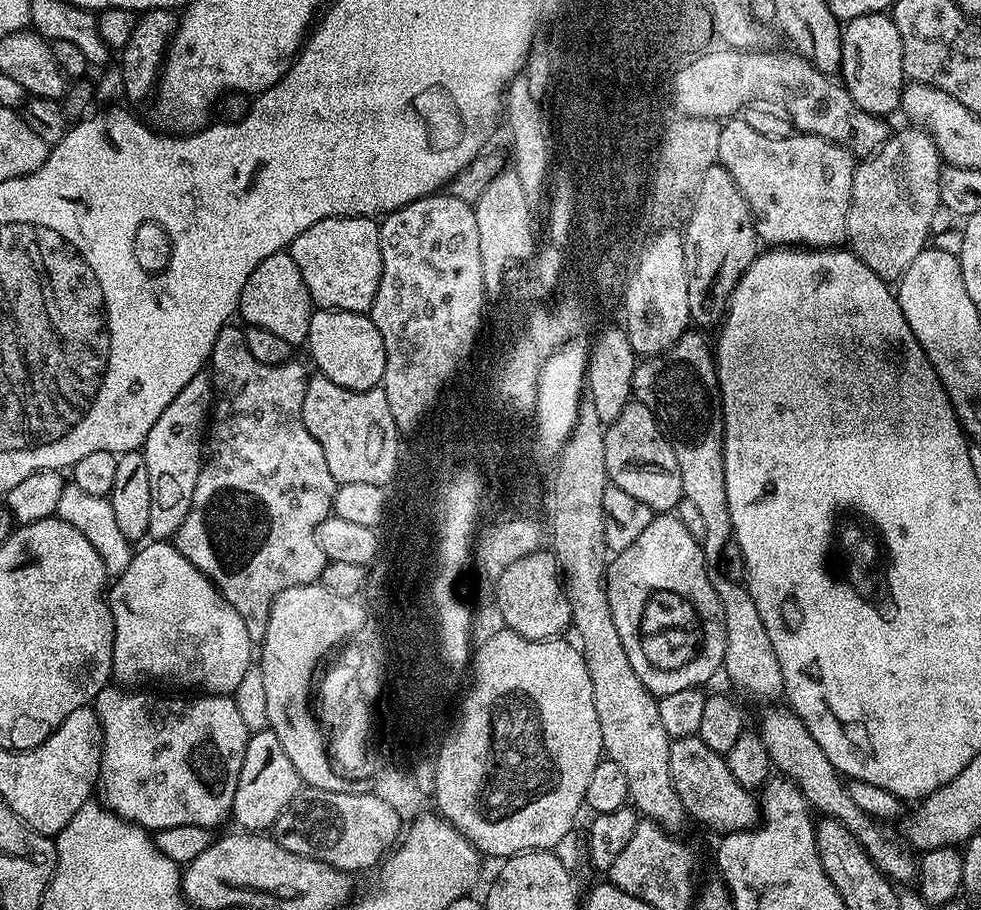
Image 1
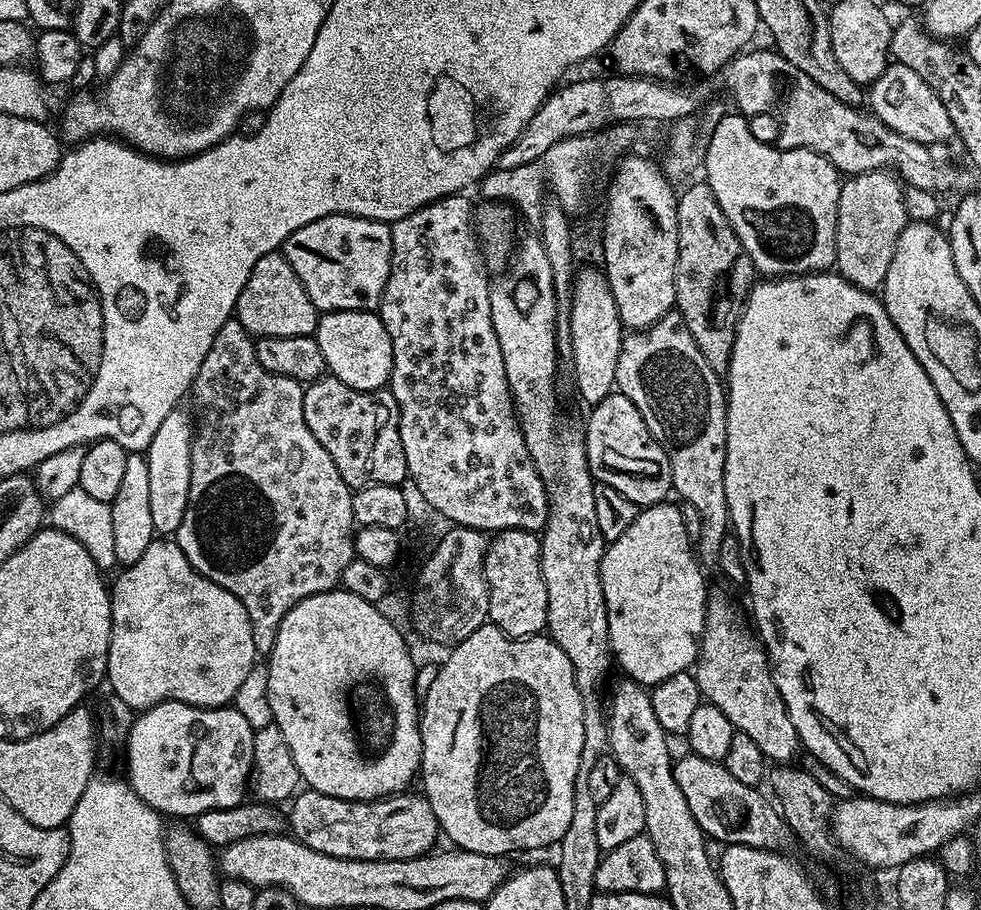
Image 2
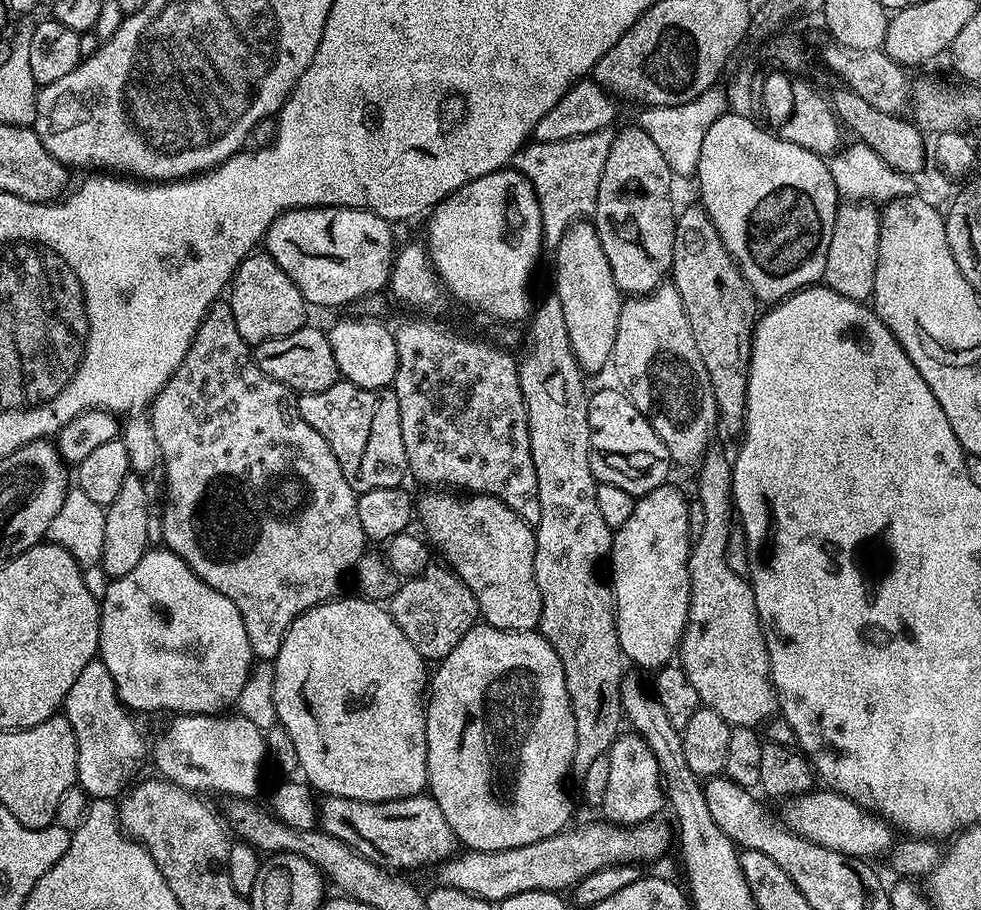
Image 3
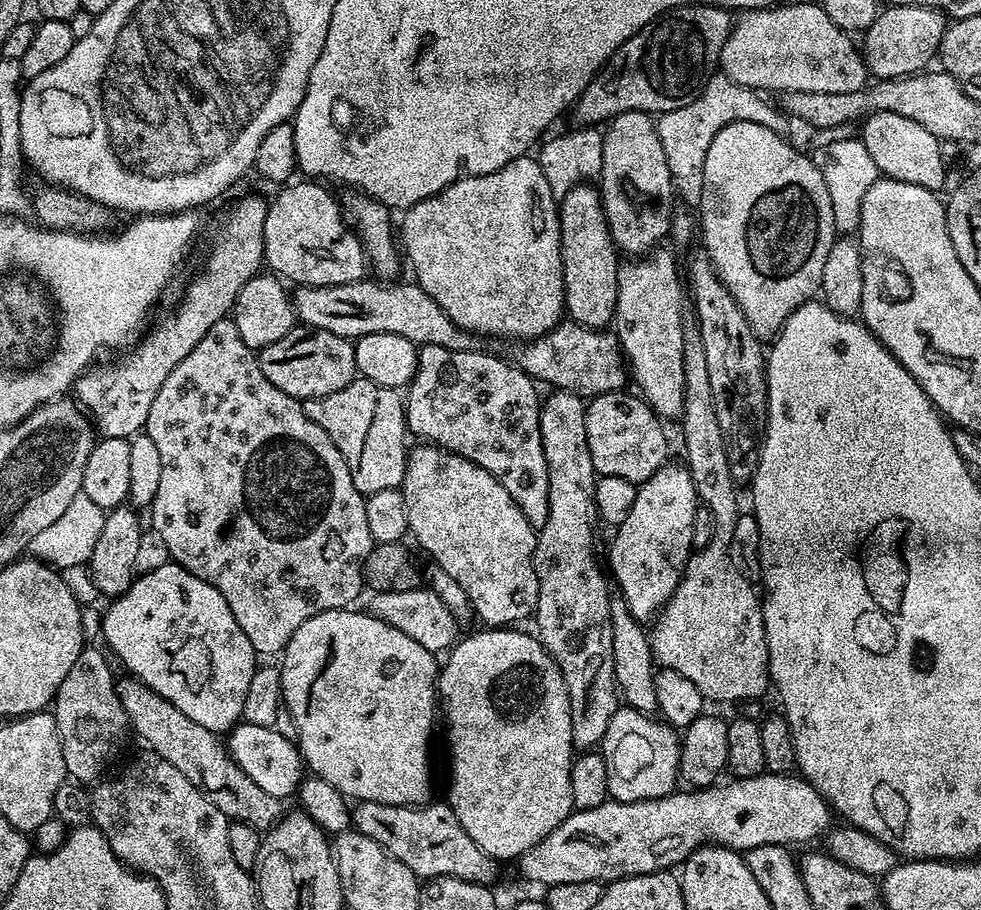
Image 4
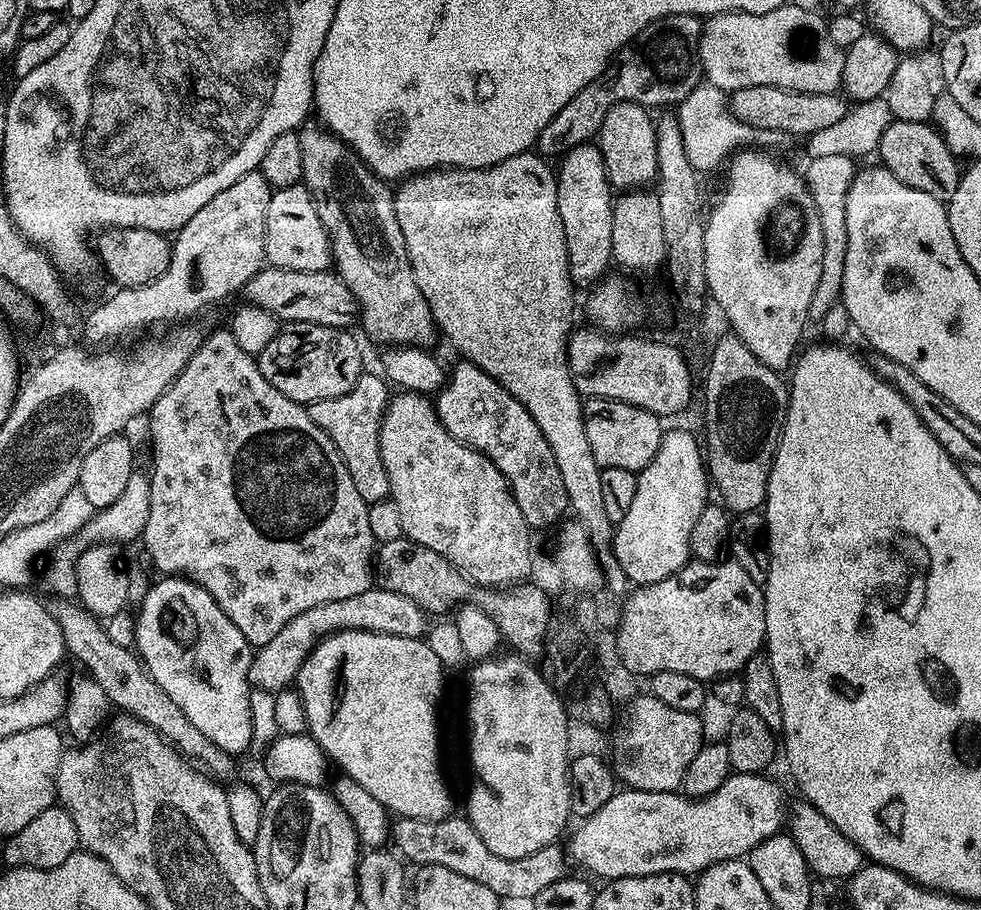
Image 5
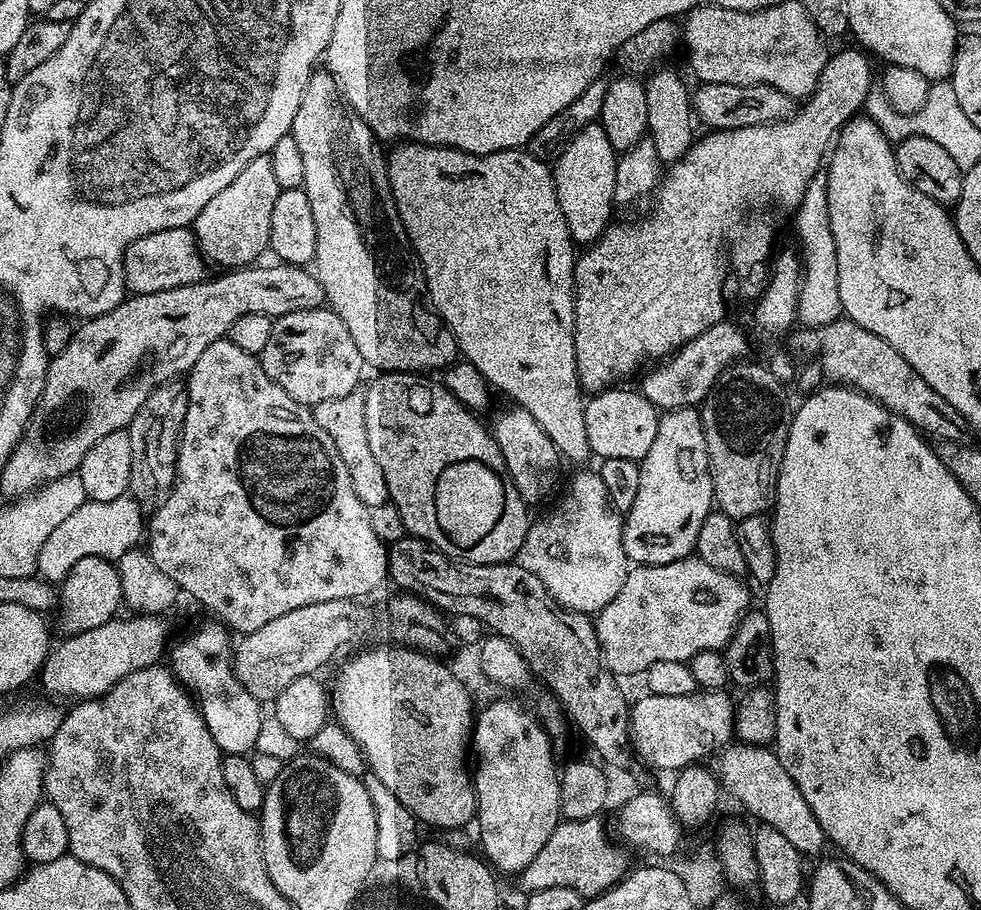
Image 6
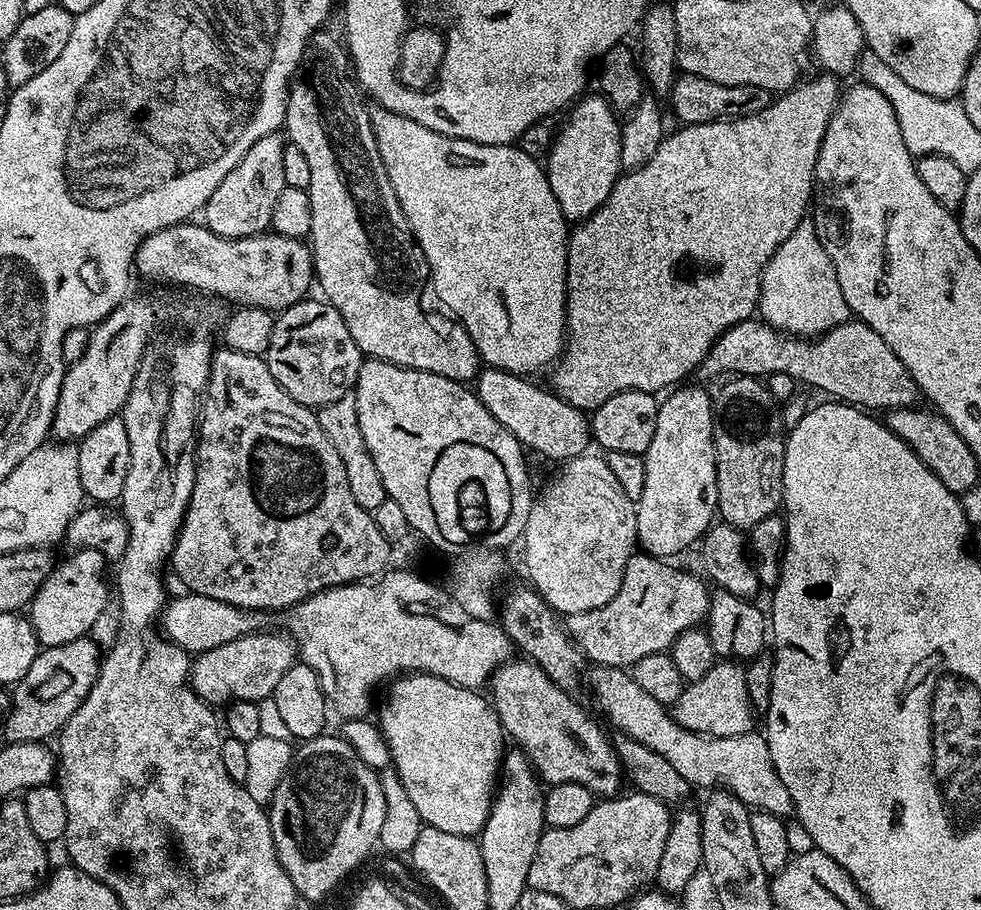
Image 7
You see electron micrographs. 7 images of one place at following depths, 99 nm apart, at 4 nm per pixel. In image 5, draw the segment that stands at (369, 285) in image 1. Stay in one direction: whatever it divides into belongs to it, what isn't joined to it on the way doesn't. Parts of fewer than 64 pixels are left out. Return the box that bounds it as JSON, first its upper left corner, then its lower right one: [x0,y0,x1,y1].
[264,183,333,272]

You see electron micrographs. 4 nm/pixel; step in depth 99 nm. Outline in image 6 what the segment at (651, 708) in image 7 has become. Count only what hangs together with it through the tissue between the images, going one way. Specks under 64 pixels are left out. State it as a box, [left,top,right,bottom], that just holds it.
[714,742,826,858]

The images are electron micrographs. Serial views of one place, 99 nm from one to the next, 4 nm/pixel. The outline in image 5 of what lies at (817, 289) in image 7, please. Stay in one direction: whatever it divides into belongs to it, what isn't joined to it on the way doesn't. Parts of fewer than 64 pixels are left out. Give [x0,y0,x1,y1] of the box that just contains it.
[803,154,858,318]

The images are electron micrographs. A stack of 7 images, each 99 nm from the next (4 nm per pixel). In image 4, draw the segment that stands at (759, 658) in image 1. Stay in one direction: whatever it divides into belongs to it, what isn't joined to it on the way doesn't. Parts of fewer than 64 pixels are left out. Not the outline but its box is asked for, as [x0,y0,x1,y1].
[614,246,686,418]

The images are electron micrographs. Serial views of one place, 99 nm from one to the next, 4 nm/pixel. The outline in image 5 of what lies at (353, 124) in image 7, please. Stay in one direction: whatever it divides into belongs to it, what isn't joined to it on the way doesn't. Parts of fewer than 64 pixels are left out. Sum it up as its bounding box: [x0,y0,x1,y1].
[299,126,438,346]

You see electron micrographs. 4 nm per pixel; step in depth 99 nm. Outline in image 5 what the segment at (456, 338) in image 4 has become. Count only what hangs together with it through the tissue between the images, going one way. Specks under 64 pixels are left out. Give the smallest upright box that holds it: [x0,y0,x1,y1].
[242,266,358,329]

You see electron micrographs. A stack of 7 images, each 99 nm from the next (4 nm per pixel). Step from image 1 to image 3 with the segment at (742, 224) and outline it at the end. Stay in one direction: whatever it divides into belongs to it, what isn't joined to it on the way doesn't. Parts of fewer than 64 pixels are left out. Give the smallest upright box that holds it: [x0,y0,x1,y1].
[670,206,758,437]

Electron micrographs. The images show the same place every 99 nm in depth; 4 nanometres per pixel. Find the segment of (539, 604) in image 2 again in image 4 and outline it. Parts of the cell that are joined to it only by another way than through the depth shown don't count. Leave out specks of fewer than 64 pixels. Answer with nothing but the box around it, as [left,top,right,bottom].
[402,446,539,626]

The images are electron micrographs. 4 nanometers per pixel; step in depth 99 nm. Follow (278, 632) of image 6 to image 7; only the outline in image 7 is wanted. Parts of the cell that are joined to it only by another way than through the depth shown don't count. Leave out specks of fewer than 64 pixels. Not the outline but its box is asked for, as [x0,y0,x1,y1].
[190,630,298,706]

